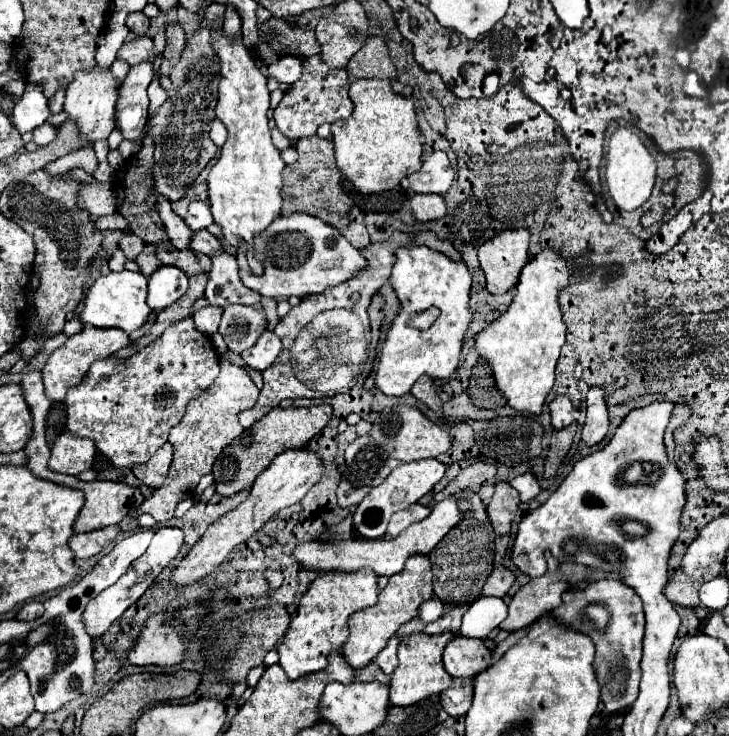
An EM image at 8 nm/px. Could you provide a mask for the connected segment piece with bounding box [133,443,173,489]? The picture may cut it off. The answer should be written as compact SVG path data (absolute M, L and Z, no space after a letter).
M165 443L145 465L135 465L133 467L133 473L147 487L157 489L157 487L161 487L161 483L167 477L171 457L173 457L173 447L171 447L171 443Z

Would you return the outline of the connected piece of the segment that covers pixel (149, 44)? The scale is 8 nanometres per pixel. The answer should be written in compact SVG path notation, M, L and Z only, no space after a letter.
M135 37L133 41L123 43L117 53L119 59L127 61L129 65L139 65L153 57L153 39L151 37Z

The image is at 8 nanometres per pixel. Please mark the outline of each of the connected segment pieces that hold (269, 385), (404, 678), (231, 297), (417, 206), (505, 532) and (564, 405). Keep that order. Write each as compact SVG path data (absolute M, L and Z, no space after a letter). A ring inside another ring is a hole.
M269 367L263 371L263 389L259 393L259 399L255 407L243 411L239 415L239 423L249 429L257 419L267 415L273 407L277 407L283 399L299 399L299 397L315 397L315 387L307 387L307 383L299 383L295 375L285 375L277 367Z
M411 633L401 639L399 643L399 667L391 675L391 689L389 699L393 705L407 707L411 703L417 703L419 699L425 699L433 693L441 693L451 685L451 675L445 671L441 655L445 645L455 637L455 633L439 633L439 635L427 635L427 633Z
M229 253L213 257L213 267L209 271L209 281L205 289L205 299L211 305L229 307L229 305L259 305L261 295L247 289L239 279L237 259Z
M417 193L417 195L411 195L409 203L411 203L411 209L413 209L413 215L421 223L437 221L437 219L445 217L445 213L447 213L447 205L445 205L445 199L441 195Z
M509 483L495 485L495 495L489 501L487 515L495 531L495 563L497 565L501 565L507 555L507 547L511 539L511 523L519 511L519 505L521 505L519 493Z
M565 395L555 397L551 401L549 409L551 409L551 423L555 429L563 429L573 423L573 405L571 405L569 397L565 397Z

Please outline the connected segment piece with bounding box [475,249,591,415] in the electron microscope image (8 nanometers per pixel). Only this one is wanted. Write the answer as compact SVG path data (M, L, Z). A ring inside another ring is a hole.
M543 249L539 255L535 255L521 271L519 285L517 285L517 295L509 309L495 321L491 323L485 331L481 331L475 337L475 347L483 359L489 361L489 365L495 371L495 381L497 387L505 393L507 403L517 409L517 411L529 411L533 415L539 415L545 403L547 393L553 387L555 381L555 365L561 355L561 347L565 343L563 339L563 319L561 319L561 309L559 309L559 299L557 295L571 283L571 277L577 275L579 271L589 271L591 263L569 263L561 253L553 249Z

